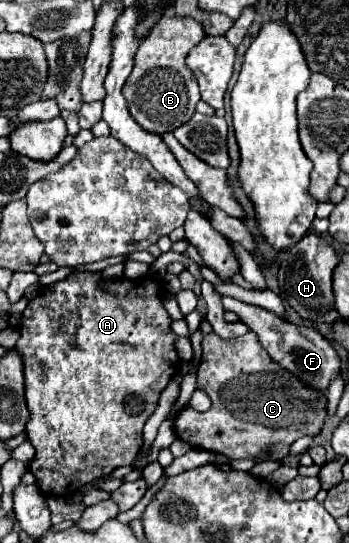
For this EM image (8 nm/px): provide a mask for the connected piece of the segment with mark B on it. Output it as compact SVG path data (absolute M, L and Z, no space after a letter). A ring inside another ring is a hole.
M165 16L165 20L161 20L161 24L157 24L157 28L153 28L153 32L149 32L149 36L139 44L133 72L123 86L123 96L127 100L129 114L147 132L173 132L193 116L195 104L201 96L193 72L185 64L185 56L203 38L205 32L195 20Z

